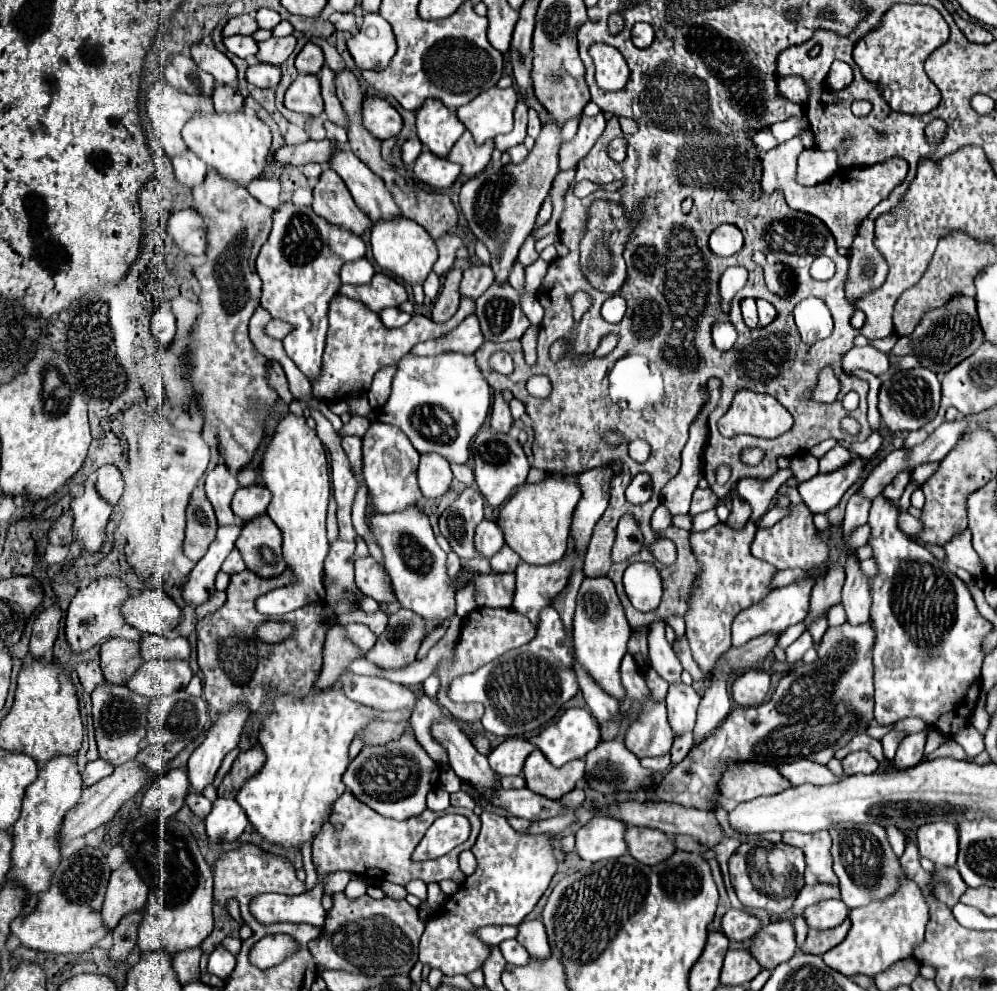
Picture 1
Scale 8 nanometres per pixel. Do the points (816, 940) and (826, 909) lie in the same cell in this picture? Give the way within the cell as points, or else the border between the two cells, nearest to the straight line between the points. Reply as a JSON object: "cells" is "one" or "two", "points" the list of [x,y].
{"cells":"two","points":[[810,929],[830,930],[831,928],[836,928],[837,926],[840,926],[848,917]]}

